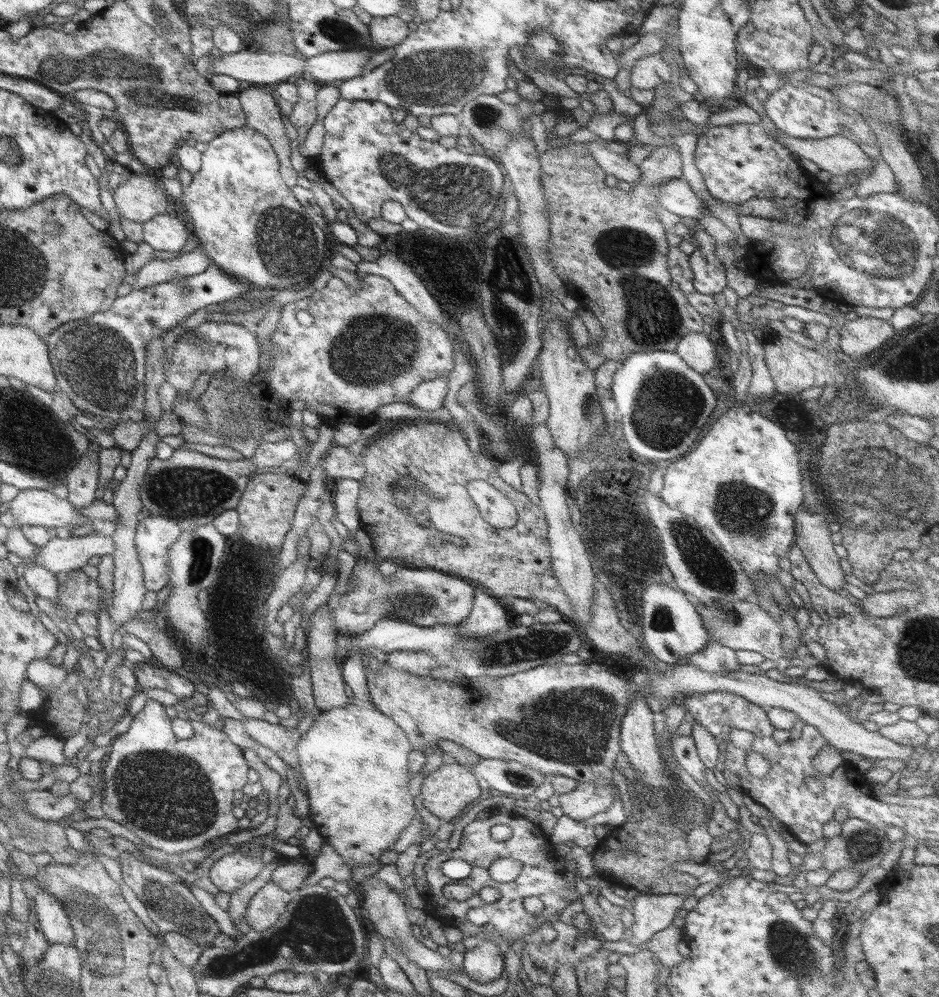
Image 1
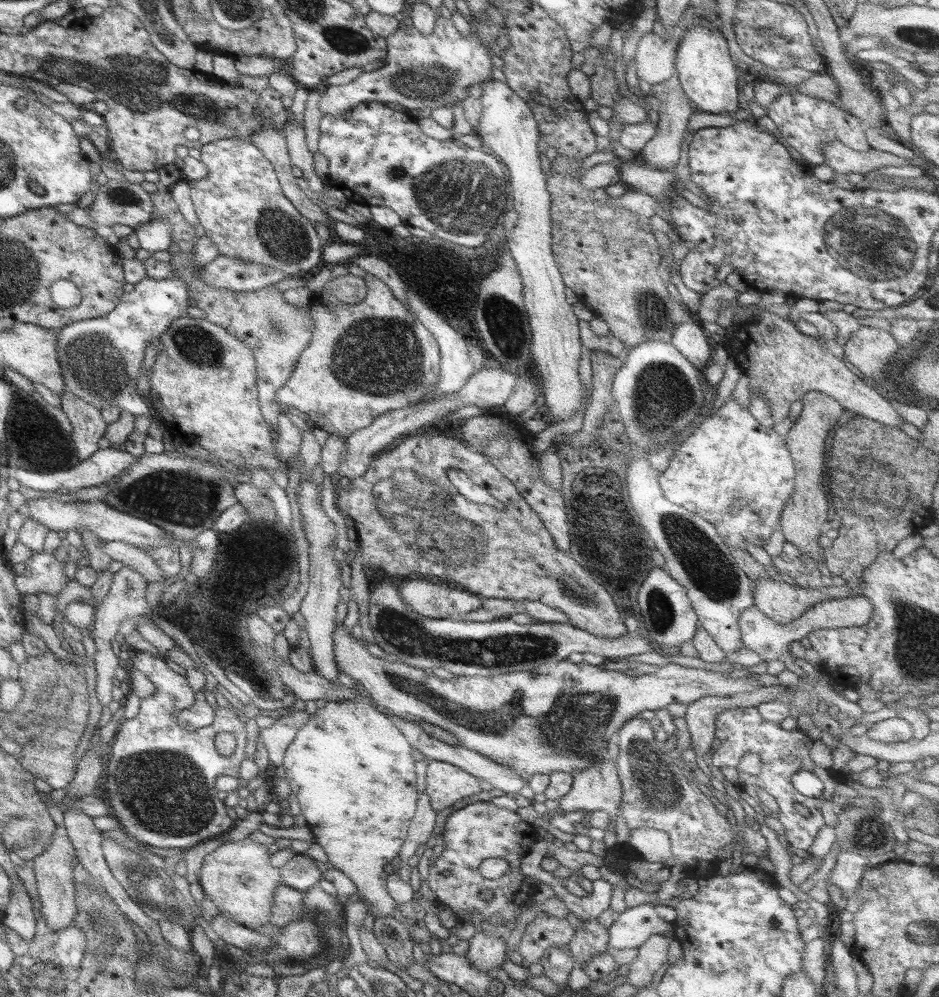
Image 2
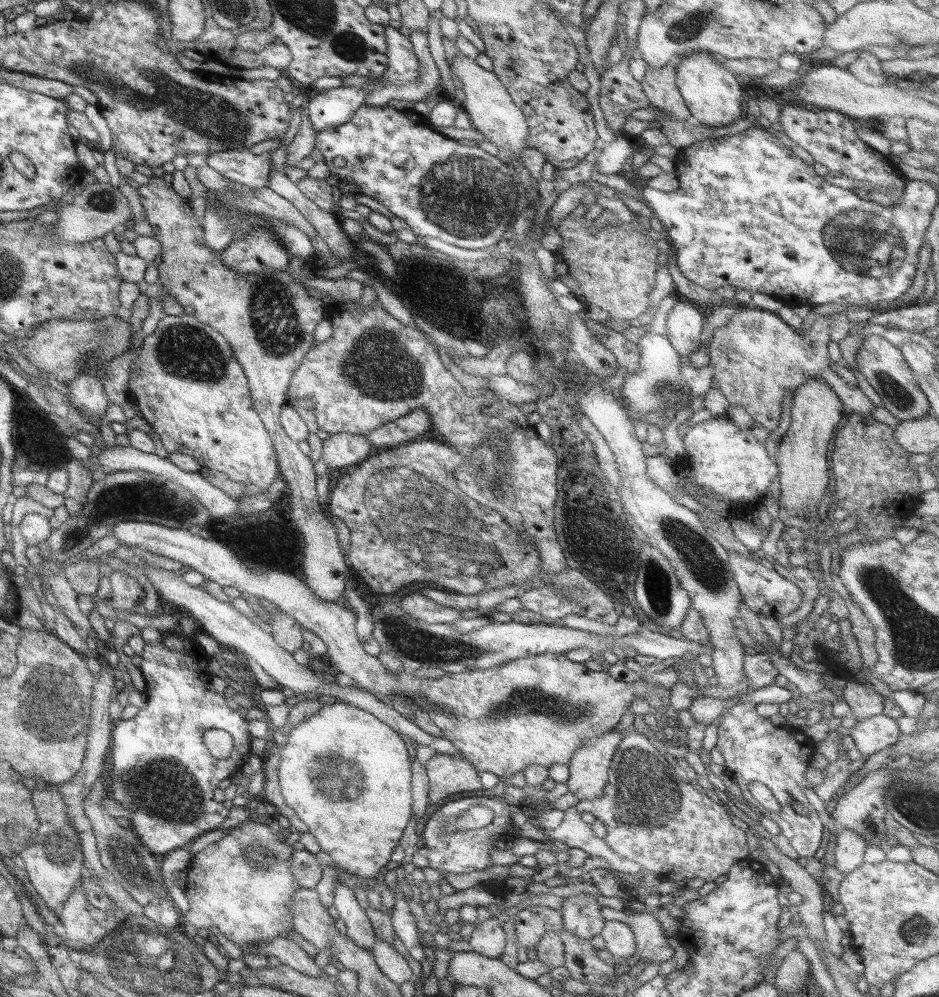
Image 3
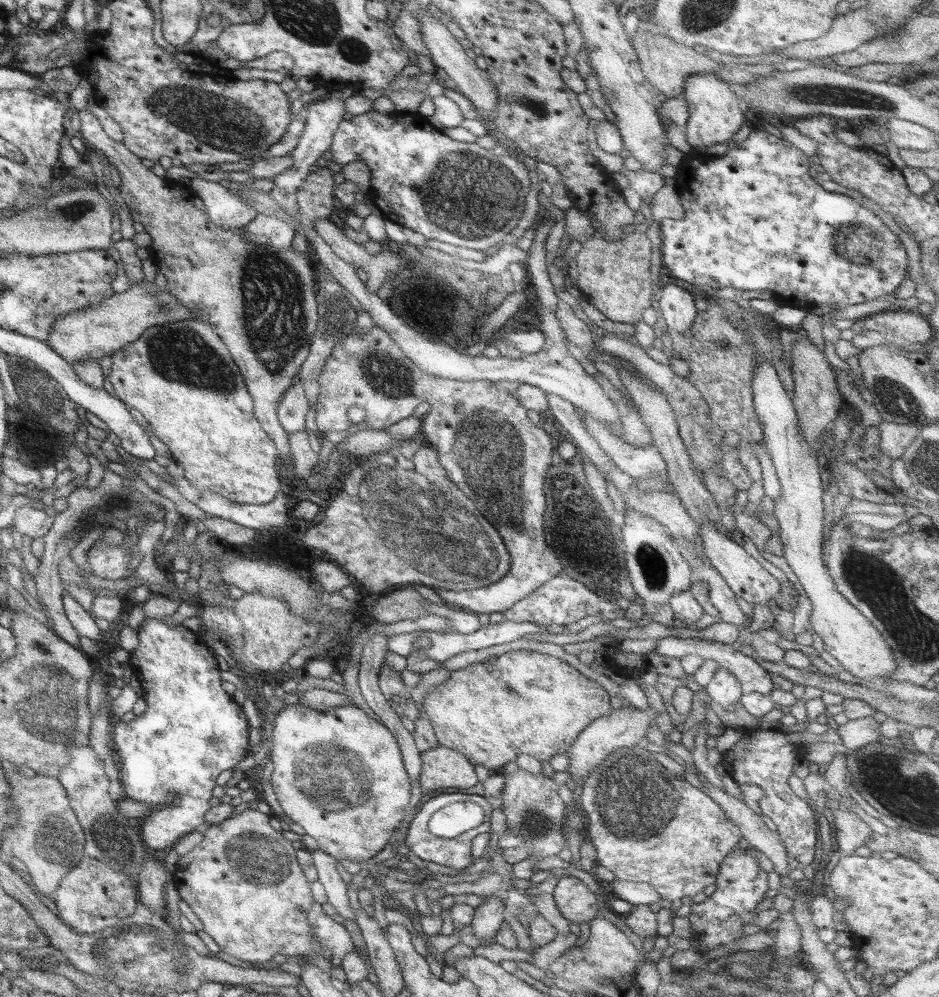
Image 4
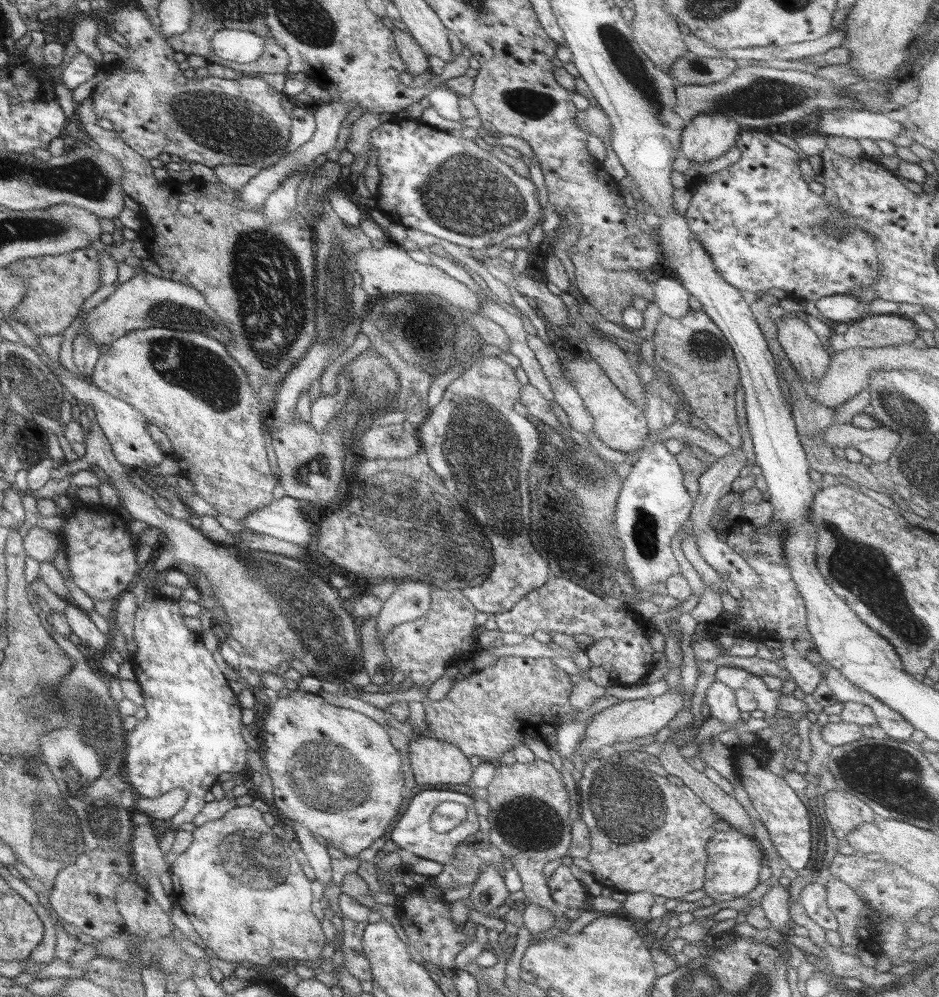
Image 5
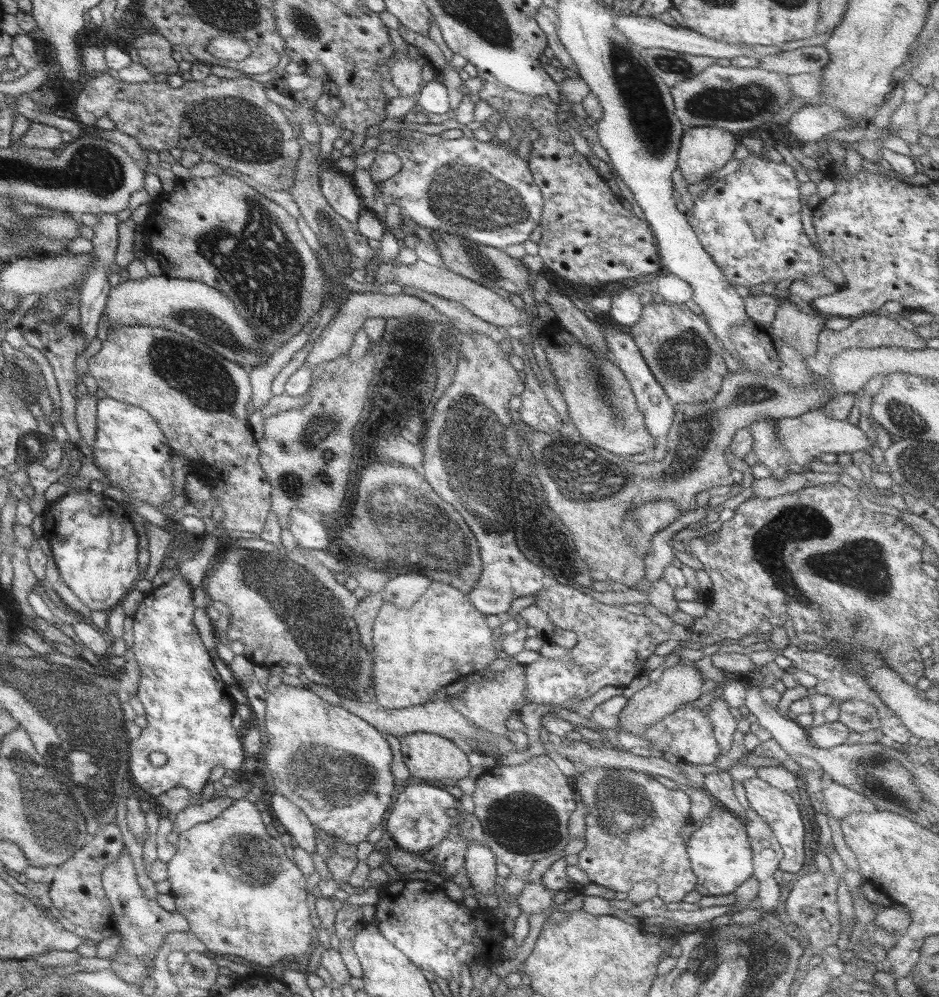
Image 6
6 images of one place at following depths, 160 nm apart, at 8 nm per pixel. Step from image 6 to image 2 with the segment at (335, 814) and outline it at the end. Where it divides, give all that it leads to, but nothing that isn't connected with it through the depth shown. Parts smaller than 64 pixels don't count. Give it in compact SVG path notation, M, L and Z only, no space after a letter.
M360 692L355 700L327 702L322 708L317 709L307 720L307 723L303 724L303 726L298 729L293 741L288 744L280 765L283 766L285 770L285 780L288 782L291 790L291 796L297 799L300 816L304 819L306 826L310 830L314 842L319 844L323 852L327 855L329 864L331 864L333 868L339 869L354 884L356 888L355 893L359 900L365 902L369 908L373 908L373 917L388 918L392 917L391 914L395 912L395 908L398 906L389 894L387 894L386 878L388 874L383 871L383 867L387 862L389 863L394 856L398 856L401 843L406 837L406 830L408 829L410 818L415 813L415 802L417 801L418 793L415 789L414 761L411 755L409 755L411 754L412 747L409 746L409 743L401 735L401 732L393 726L393 722L389 722L379 710L375 710L376 708L369 704L367 696L367 692Z

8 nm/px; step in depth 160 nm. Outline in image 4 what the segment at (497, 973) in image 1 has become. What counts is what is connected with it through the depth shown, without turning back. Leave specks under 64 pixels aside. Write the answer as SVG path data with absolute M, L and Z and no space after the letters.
M485 896L483 902L474 908L469 926L476 940L481 942L493 942L495 933L501 926L503 919L503 903L496 896Z

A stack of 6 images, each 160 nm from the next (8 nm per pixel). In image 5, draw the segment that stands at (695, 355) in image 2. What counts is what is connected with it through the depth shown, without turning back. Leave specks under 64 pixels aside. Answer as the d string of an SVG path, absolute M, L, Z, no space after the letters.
M663 274L652 283L653 300L651 302L657 306L663 316L679 320L690 310L687 298L689 293L672 276Z

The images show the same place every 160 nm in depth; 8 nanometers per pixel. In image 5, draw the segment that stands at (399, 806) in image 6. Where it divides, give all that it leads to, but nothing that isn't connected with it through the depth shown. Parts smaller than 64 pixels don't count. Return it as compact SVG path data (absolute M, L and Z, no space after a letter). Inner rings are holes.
M438 789L422 790L413 796L407 802L407 807L404 808L405 812L397 820L397 824L391 830L390 839L395 846L401 850L407 850L416 857L425 858L425 860L433 860L439 864L445 864L455 858L455 849L467 836L478 831L479 822L477 821L477 814L475 814L475 806L473 806L474 797L465 796L457 792L450 792ZM443 802L457 802L461 806L465 806L467 810L467 818L461 824L458 824L453 830L449 832L433 832L430 827L430 816L435 807Z

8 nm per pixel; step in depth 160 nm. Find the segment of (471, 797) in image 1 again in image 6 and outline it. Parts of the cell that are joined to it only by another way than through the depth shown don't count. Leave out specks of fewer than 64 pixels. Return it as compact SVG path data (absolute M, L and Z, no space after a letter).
M414 733L400 740L400 753L404 765L413 778L425 780L459 780L465 778L469 768L466 754L451 741L437 735Z

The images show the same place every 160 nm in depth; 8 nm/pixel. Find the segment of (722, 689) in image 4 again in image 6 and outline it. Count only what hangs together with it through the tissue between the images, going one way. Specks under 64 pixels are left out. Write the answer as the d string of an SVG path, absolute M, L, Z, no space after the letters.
M717 697L710 703L707 717L712 728L713 740L717 741L720 752L723 754L729 749L732 734L739 728L738 722L729 714L729 707L721 698Z

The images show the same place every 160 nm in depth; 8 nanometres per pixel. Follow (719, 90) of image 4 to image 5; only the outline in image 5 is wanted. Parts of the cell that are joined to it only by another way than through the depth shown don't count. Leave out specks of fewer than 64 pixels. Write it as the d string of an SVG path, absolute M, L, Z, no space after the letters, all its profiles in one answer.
M701 113L693 115L680 131L680 147L678 155L687 158L689 162L704 164L721 156L731 148L737 145L735 136L739 133L739 125L731 118L721 113Z

